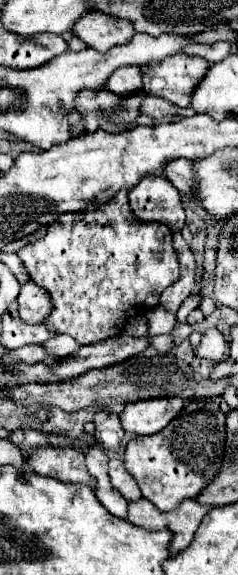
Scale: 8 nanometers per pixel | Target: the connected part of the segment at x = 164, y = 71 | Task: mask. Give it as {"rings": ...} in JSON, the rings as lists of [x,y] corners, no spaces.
{"rings":[[[174,54],[164,60],[142,66],[144,92],[166,98],[168,102],[186,108],[190,104],[190,90],[202,78],[208,64],[198,56]]]}

